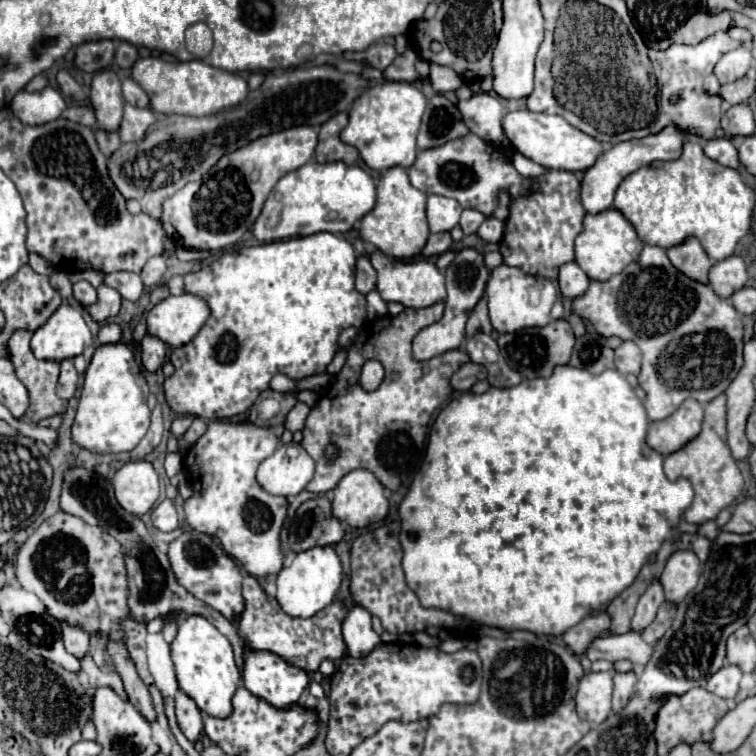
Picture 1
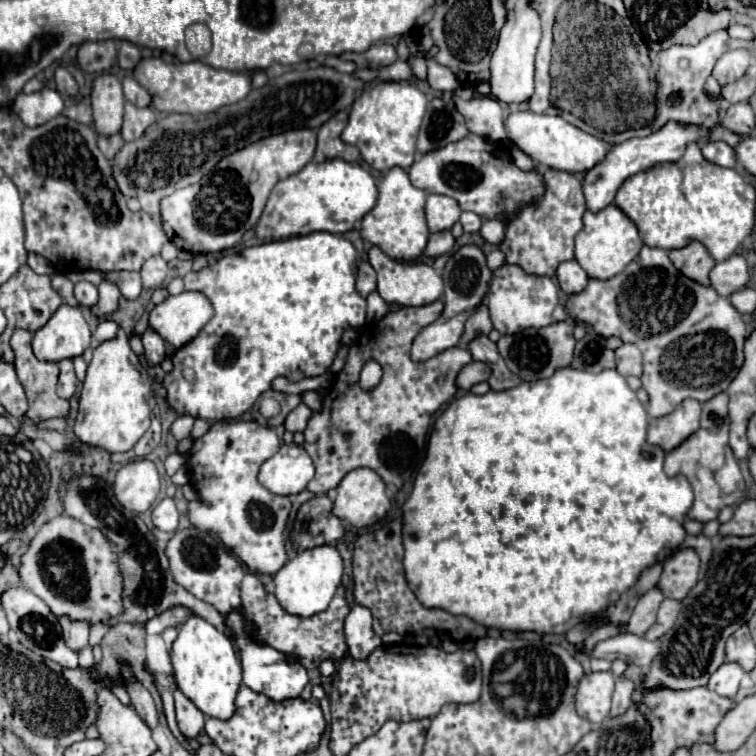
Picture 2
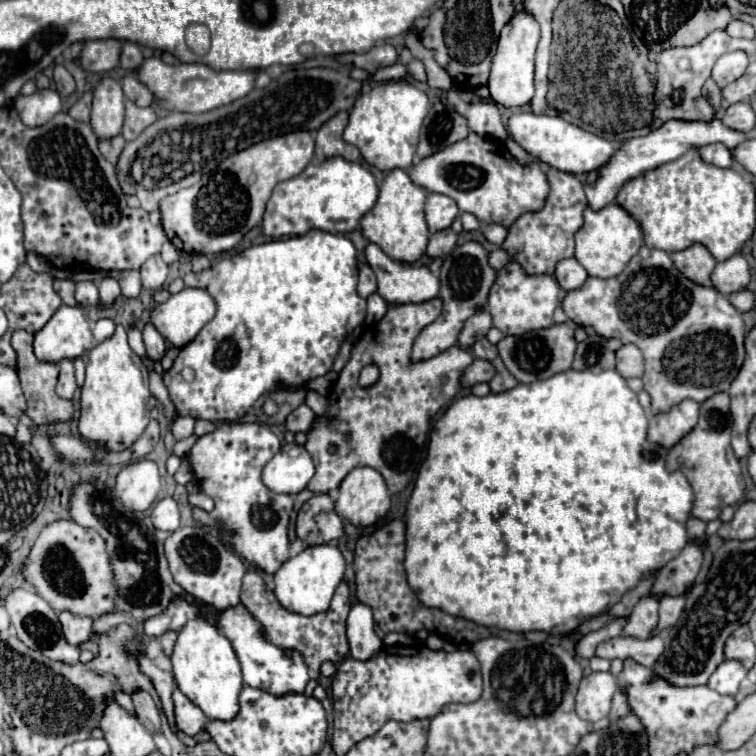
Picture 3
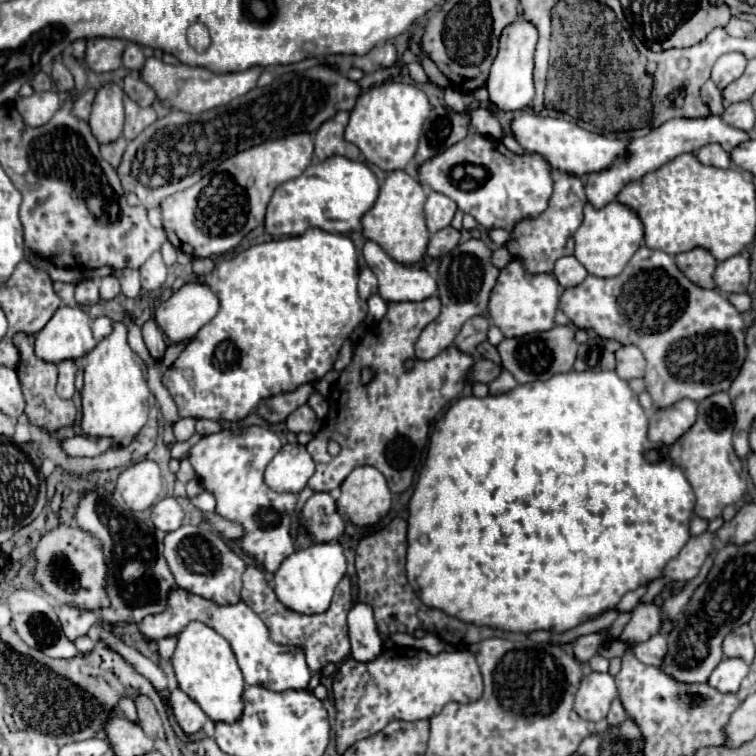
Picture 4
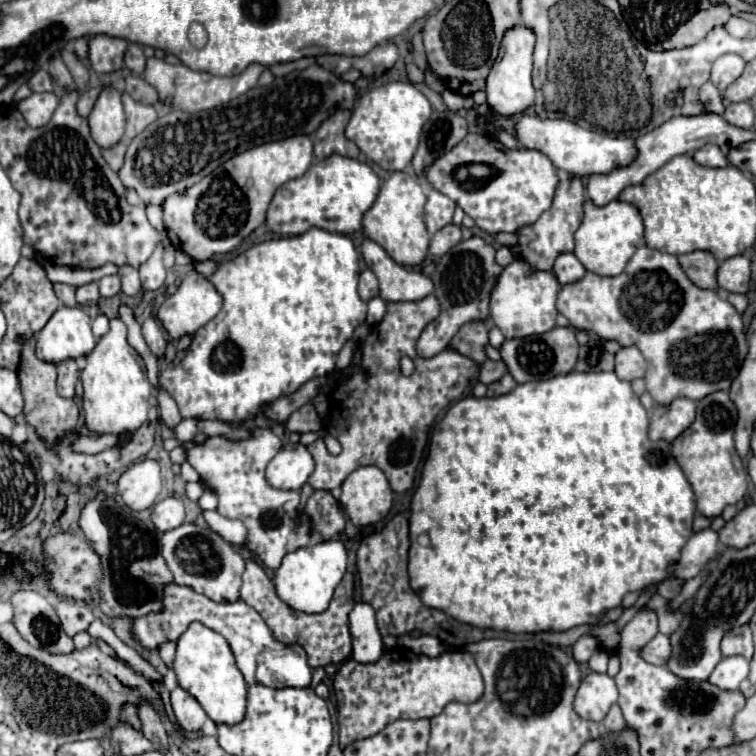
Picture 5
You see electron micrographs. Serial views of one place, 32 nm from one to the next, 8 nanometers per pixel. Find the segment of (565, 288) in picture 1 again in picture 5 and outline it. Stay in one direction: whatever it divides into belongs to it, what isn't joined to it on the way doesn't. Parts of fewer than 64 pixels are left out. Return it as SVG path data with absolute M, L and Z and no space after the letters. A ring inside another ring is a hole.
M562 252L554 262L554 274L556 274L560 284L578 282L584 276L584 272L586 272L586 268L574 256L574 252Z

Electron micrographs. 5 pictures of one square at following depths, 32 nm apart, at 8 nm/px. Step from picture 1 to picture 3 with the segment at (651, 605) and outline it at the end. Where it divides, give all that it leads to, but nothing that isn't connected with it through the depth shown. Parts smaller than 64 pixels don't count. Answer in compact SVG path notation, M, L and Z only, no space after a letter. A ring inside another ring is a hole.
M644 596L624 626L624 636L646 640L658 626L658 602L662 596Z

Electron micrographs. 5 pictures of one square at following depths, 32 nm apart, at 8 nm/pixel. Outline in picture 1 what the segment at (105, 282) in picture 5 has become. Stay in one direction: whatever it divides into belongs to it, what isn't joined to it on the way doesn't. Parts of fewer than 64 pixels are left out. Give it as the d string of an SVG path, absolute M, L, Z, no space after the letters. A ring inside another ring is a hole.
M102 282L100 288L98 288L98 300L96 300L96 304L88 306L86 310L90 312L90 316L96 322L104 322L106 318L116 316L120 312L120 302L122 302L120 292L116 292L116 288L110 288L110 286L106 286Z

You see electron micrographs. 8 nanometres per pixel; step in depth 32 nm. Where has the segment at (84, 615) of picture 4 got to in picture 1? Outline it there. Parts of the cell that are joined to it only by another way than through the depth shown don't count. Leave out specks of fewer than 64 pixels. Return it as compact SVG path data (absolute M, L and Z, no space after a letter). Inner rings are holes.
M62 622L62 640L68 652L72 652L76 658L82 658L88 652L88 632L84 632L84 628L78 624Z

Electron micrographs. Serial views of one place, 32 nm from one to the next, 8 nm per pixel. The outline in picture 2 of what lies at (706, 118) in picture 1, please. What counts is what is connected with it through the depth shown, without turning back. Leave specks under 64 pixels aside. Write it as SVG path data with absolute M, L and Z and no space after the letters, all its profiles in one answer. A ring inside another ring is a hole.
M726 30L712 32L696 46L672 46L668 50L662 50L652 56L652 62L658 66L656 70L656 130L662 128L666 122L676 120L680 124L704 124L706 128L712 128L718 122L718 102L708 98L702 90L706 78L710 76L716 60L736 48L752 48L752 42L748 40L734 40L726 34Z

